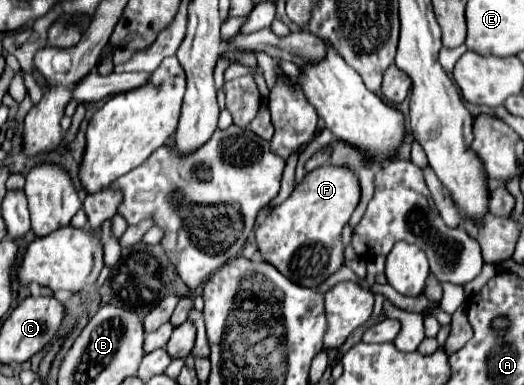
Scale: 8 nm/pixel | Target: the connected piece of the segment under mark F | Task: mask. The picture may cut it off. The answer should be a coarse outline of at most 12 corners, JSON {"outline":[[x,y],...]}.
{"outline":[[321,165],[257,227],[265,261],[315,289],[345,265],[361,197]]}

